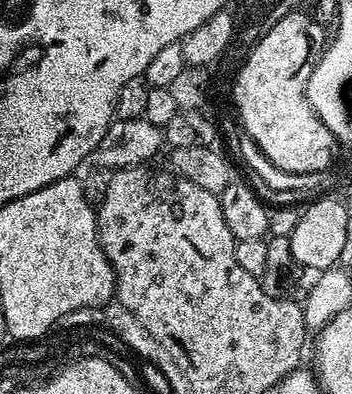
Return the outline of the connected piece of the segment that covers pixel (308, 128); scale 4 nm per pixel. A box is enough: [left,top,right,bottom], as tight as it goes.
[232,17,334,173]

